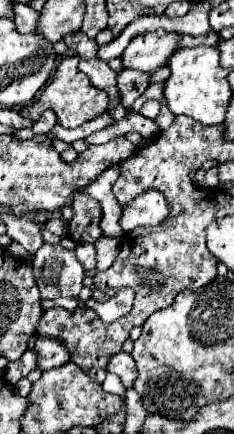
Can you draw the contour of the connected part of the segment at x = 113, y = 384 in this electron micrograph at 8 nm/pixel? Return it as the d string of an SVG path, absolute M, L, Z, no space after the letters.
M108 373L106 381L102 383L102 389L108 391L108 393L116 393L116 395L120 395L122 399L126 397L126 387L124 387L124 385L120 383L120 379L118 379L116 375L112 375L112 373Z

